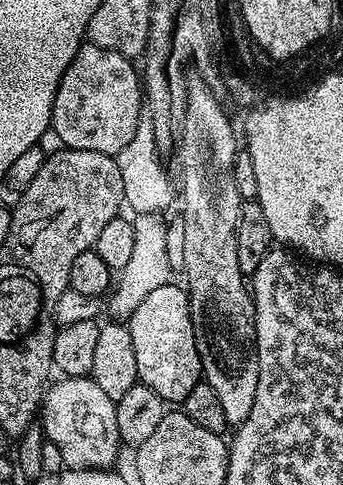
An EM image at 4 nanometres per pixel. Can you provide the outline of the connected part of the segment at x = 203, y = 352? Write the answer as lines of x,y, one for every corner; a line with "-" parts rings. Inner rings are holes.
193,77
185,89
185,118
179,121
179,149
181,145
181,181
179,177
179,201
185,204
184,222
184,256
183,275
189,280
187,292
189,306
195,327
195,339
201,356
201,372
203,380
215,387
215,395
219,395
219,404
223,407
226,426
242,425
251,415
251,406
255,403
255,387
257,386
257,370
249,367
242,373
228,373
223,362
217,358
217,349
213,346
213,337
209,334
209,325
205,316
214,309
225,316
229,329
241,341
252,342
256,338
255,307
250,290
247,288
247,277
239,271
239,255
235,255
235,235
241,214
242,195
233,178
235,159
239,152
239,133
233,130
225,109
213,89
201,77

